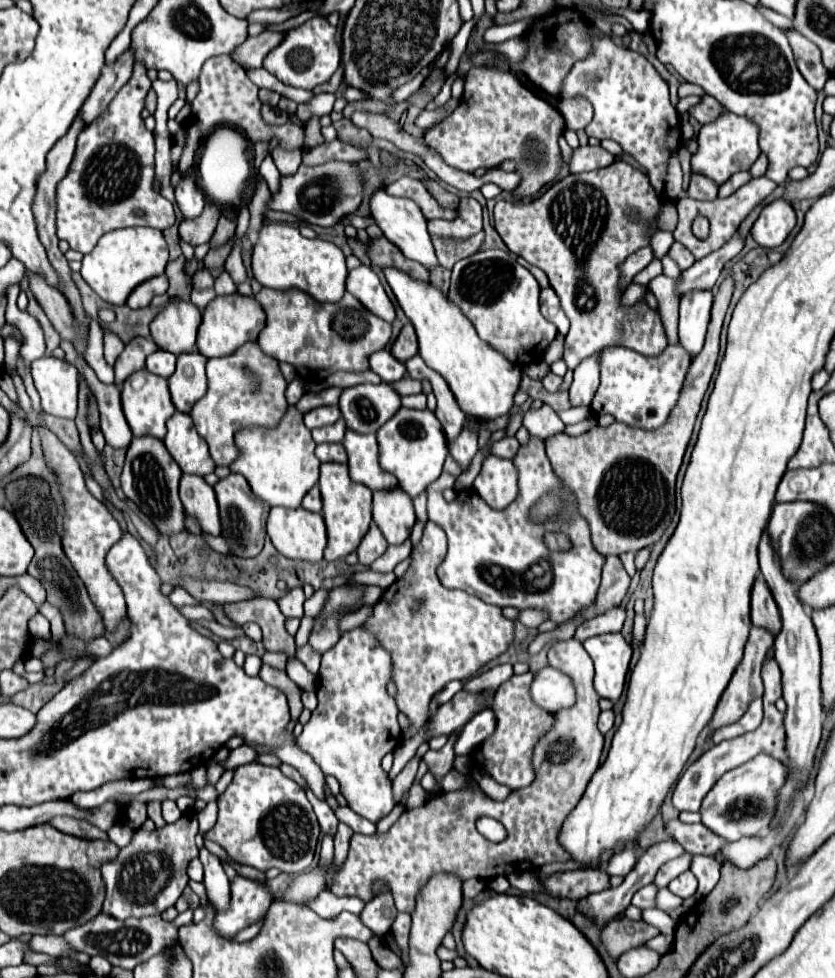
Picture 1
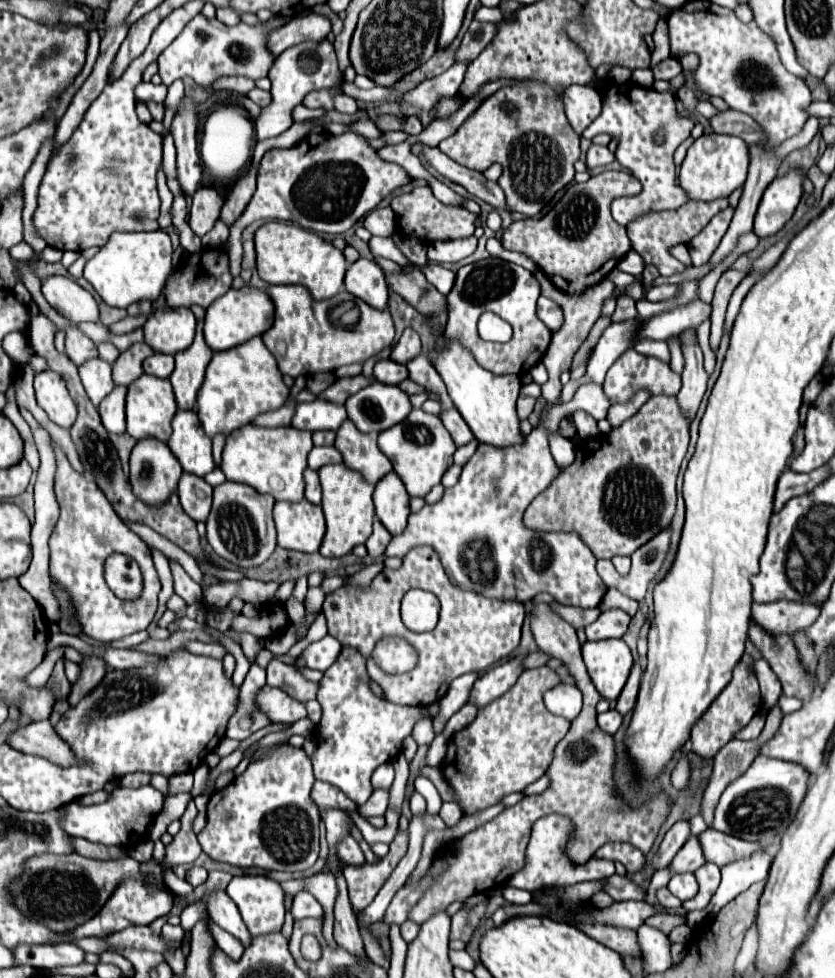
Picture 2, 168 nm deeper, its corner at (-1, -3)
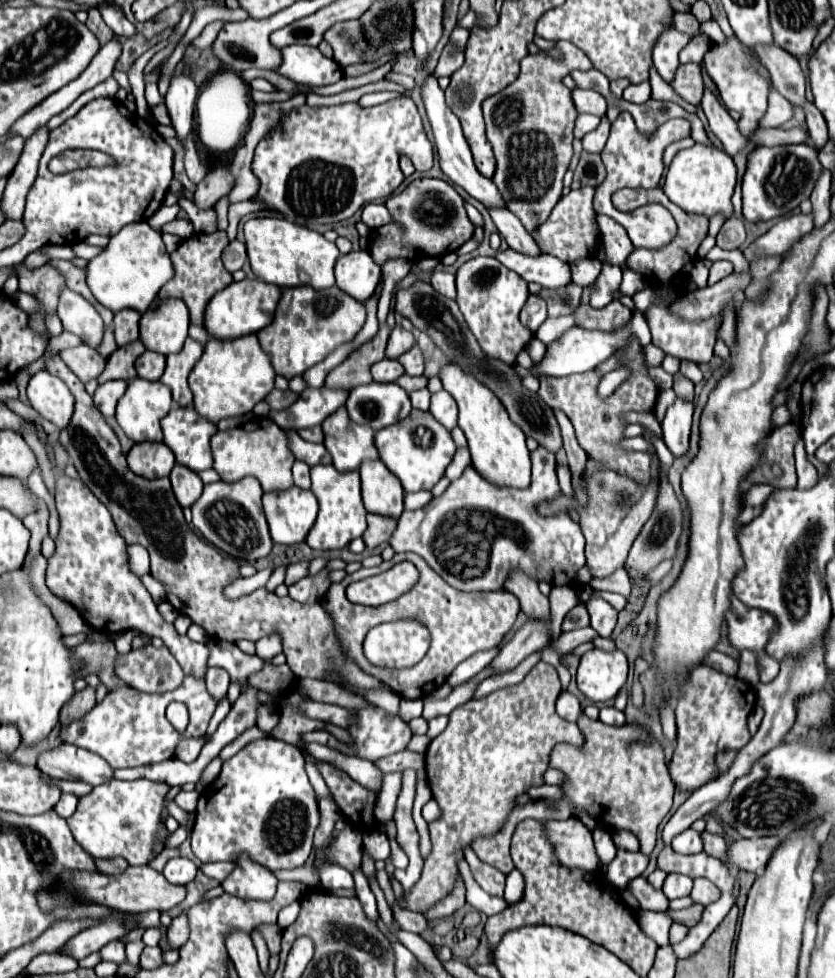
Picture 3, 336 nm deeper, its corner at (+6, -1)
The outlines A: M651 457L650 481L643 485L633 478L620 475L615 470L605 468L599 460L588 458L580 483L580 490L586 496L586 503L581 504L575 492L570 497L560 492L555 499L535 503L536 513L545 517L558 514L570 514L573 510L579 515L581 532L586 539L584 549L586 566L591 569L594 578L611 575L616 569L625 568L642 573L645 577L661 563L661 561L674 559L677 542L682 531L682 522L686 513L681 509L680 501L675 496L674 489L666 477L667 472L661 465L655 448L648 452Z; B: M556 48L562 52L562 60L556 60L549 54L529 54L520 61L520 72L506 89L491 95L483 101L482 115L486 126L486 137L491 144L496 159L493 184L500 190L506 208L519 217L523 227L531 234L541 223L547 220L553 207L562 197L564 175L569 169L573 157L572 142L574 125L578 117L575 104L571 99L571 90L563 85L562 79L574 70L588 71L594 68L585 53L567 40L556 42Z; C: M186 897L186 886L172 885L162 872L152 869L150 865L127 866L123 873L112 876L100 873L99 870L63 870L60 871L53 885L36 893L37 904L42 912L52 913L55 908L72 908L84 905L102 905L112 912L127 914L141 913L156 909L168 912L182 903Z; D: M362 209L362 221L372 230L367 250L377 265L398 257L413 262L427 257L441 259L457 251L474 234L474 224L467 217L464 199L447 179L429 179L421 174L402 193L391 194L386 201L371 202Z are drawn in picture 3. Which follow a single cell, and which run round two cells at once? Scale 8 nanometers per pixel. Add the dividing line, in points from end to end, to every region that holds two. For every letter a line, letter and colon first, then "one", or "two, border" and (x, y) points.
A: two, border (664, 471), (660, 474), (660, 484), (657, 490), (655, 506), (626, 554), (624, 567)
B: one
C: one
D: two, border (383, 201), (382, 203), (391, 219), (372, 230)

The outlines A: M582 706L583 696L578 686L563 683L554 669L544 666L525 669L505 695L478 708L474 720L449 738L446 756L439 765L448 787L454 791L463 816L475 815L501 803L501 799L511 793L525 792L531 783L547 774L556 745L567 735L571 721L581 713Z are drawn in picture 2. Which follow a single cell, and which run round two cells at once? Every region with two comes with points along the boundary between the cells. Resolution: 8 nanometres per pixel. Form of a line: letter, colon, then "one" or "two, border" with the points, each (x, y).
A: two, border (562, 683), (550, 688), (542, 696), (542, 700), (551, 712), (563, 716), (570, 721)

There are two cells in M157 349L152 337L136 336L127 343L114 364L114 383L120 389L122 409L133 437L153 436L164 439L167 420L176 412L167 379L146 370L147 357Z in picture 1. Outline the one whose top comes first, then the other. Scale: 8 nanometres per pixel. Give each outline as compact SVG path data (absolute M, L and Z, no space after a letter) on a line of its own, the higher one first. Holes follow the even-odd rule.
M136 336L127 343L114 364L114 383L122 389L125 380L134 372L146 369L146 360L158 347L152 337Z
M141 369L125 380L120 393L124 416L129 423L133 437L153 436L164 439L167 432L167 420L176 412L175 405L171 400L167 379L152 374L146 369Z

